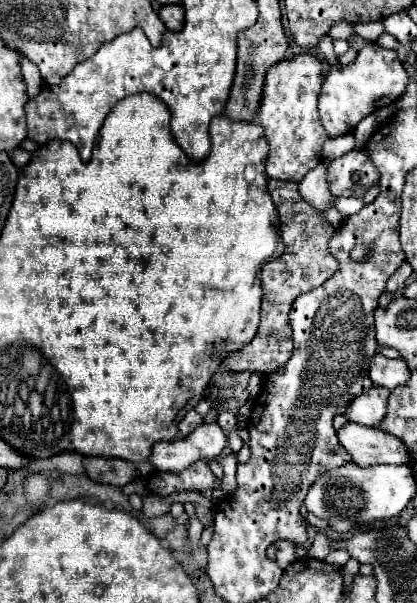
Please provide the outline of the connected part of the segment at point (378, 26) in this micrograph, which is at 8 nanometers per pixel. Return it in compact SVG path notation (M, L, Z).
M366 22L366 24L356 24L354 26L354 34L362 36L368 42L374 42L382 32L384 32L384 24L382 22Z

